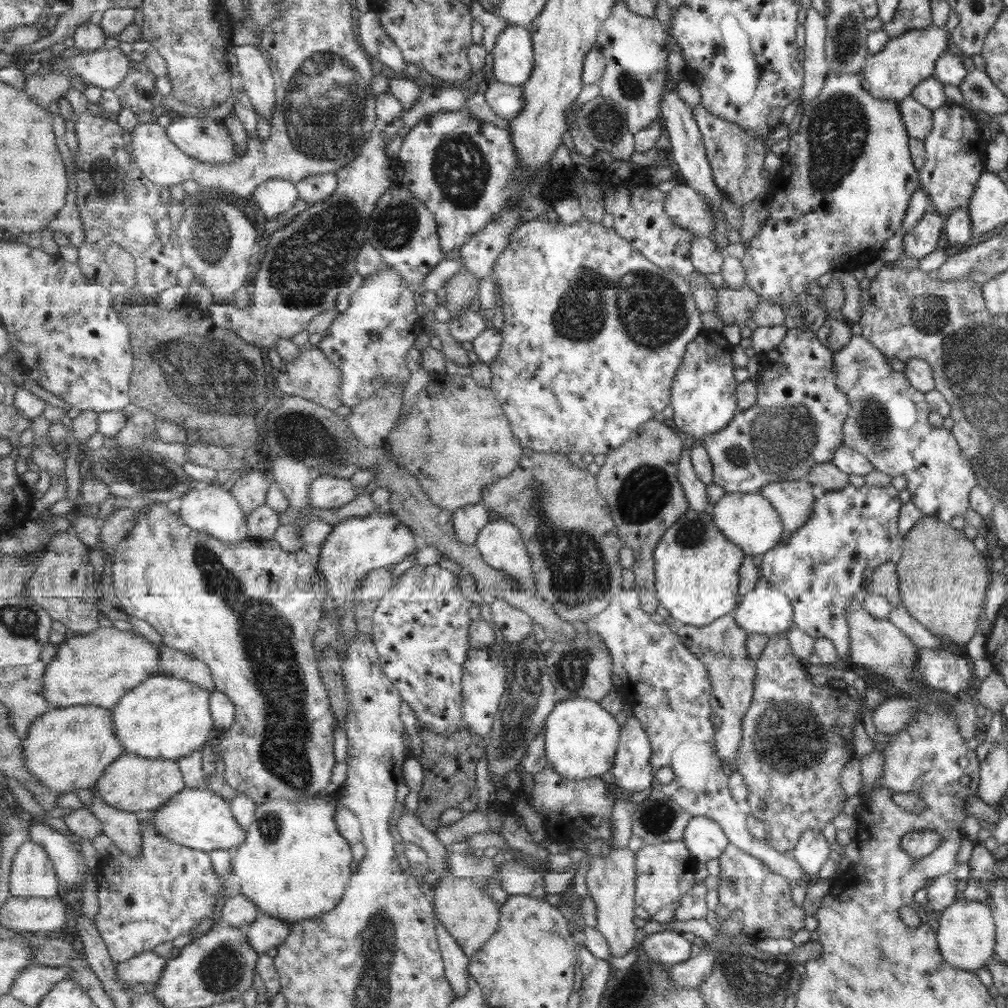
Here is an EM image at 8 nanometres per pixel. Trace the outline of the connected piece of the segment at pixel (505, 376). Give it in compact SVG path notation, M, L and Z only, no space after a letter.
M585 217L577 224L563 224L555 219L524 222L513 234L509 247L503 251L503 255L497 261L493 275L502 294L504 341L500 353L491 365L493 378L490 387L501 401L503 410L510 420L512 431L521 439L524 448L532 448L539 452L553 451L565 455L576 452L579 455L607 456L625 444L639 427L655 418L657 412L665 410L669 404L672 404L674 380L683 364L687 345L692 343L703 330L702 310L698 308L698 303L691 292L690 281L653 264L641 252L635 250L629 241L619 236L614 228L605 228L601 224L589 222Z

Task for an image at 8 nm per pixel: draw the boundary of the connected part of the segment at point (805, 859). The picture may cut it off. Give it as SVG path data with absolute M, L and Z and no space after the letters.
M819 830L803 831L790 854L804 874L817 875L829 854L829 844Z

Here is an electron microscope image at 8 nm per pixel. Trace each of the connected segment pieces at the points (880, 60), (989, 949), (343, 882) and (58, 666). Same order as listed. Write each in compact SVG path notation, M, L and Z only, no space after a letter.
M930 23L929 26L916 28L909 32L904 32L887 39L887 42L879 49L879 52L872 53L871 57L864 63L860 69L860 87L866 90L874 99L882 98L883 100L903 100L906 96L910 96L910 90L920 81L926 79L932 73L935 59L945 52L953 49L947 42L947 35L943 26L937 27Z
M976 898L957 899L941 911L935 932L936 947L941 958L953 968L974 972L985 965L993 955L995 944L994 922L989 907Z
M325 796L313 797L307 802L291 802L273 799L258 805L255 820L248 828L247 838L235 849L234 874L240 878L239 892L250 898L259 910L273 918L300 923L307 919L317 922L326 912L334 910L341 902L352 880L352 844L339 832L336 810L339 804L331 804Z
M99 627L86 635L69 636L57 647L58 653L45 674L45 697L50 709L94 704L113 708L123 696L139 688L147 678L161 670L161 650L139 633L115 627Z

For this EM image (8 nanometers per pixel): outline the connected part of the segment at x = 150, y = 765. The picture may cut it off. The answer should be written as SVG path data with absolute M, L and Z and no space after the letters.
M123 753L106 768L96 787L99 797L113 808L132 813L150 813L181 794L186 784L178 761Z

